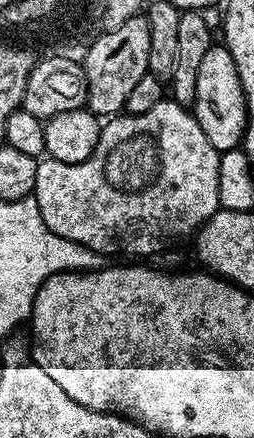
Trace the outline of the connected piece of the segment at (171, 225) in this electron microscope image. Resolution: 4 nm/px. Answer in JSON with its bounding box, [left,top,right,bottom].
[33,98,221,258]

